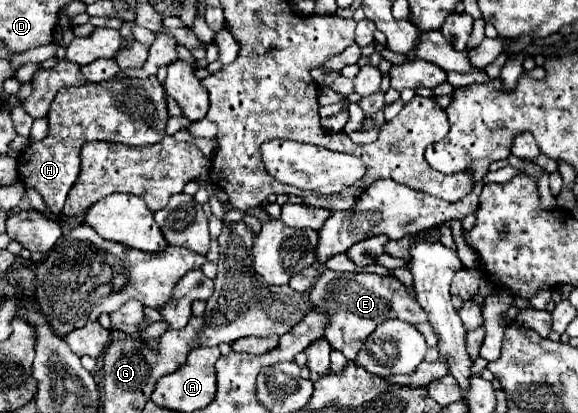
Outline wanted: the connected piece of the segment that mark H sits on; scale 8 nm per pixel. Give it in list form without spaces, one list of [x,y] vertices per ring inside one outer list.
[[[114,76],[100,84],[84,84],[60,88],[48,112],[48,136],[40,142],[30,142],[18,156],[18,176],[22,184],[38,190],[46,206],[54,214],[62,214],[64,200],[80,172],[80,148],[90,140],[118,142],[126,146],[156,144],[164,138],[166,128],[164,88],[156,76],[146,80]]]

